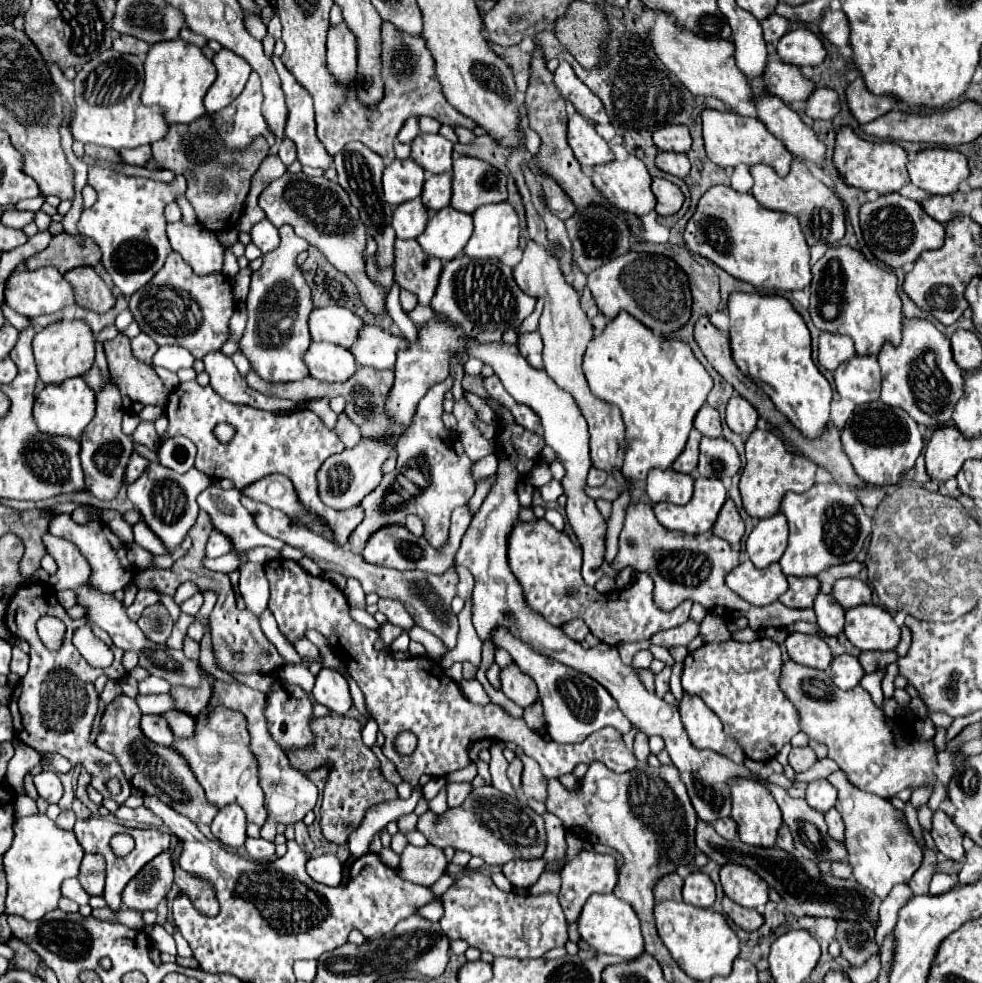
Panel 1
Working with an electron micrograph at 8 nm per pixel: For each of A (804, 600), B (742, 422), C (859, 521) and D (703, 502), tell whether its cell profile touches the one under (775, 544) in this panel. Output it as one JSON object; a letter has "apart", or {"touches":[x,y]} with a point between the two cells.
{"A":"apart","B":"apart","C":{"touches":[788,534]},"D":"apart"}

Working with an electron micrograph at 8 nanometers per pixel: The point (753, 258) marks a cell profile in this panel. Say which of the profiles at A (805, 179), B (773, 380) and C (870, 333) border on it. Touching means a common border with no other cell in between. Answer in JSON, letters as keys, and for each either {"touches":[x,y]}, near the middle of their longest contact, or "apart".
{"A":{"touches":[782,212]},"B":{"touches":[772,292]},"C":{"touches":[811,275]}}

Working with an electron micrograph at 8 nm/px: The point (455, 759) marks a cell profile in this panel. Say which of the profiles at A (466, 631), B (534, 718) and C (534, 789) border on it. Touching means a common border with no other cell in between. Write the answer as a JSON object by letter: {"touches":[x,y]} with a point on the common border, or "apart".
{"A":{"touches":[441,666]},"B":{"touches":[528,726]},"C":{"touches":[534,760]}}

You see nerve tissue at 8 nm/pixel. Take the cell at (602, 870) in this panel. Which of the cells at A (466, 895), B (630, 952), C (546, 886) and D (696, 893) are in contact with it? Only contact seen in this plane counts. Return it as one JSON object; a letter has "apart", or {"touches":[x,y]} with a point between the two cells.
{"A":{"touches":[562,909]},"B":{"touches":[588,898]},"C":{"touches":[560,883]},"D":"apart"}

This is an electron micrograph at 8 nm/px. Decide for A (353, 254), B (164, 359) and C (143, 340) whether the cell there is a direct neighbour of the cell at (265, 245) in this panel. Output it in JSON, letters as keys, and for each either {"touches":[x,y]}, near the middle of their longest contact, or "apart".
{"A":{"touches":[272,224]},"B":"apart","C":"apart"}

